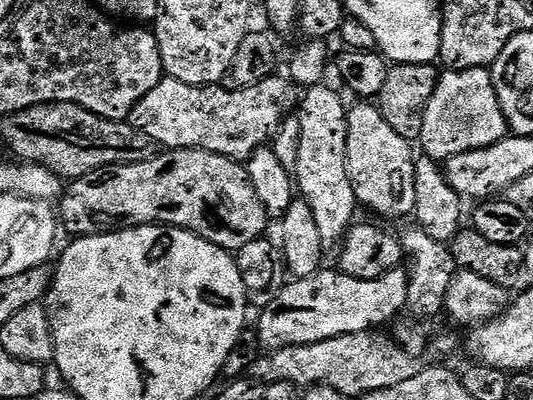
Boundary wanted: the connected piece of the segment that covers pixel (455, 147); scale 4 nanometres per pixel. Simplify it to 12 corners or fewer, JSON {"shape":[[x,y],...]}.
{"shape":[[444,71],[422,150],[446,162],[508,137],[492,71]]}

